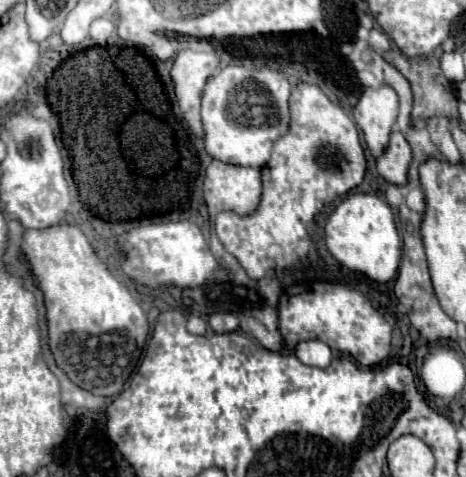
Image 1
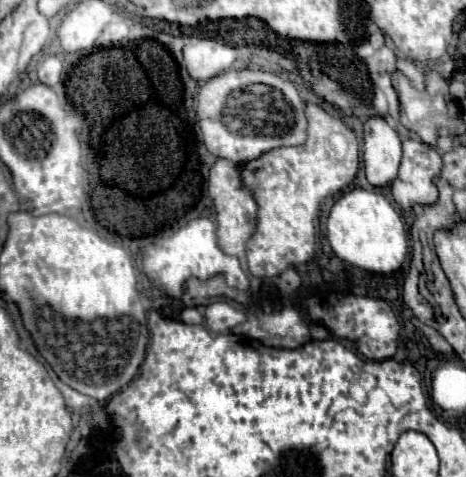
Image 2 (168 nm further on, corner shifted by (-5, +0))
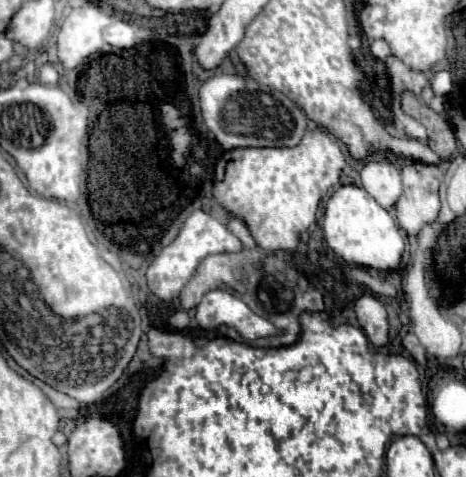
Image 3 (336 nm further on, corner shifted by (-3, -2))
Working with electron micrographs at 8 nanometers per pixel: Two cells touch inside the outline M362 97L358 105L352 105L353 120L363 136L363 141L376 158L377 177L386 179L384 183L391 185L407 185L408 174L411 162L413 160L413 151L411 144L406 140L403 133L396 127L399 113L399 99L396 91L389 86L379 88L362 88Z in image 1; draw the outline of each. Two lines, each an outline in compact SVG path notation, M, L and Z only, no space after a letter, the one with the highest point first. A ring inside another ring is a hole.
M389 86L362 88L361 92L358 105L352 105L352 116L369 152L377 159L386 151L396 127L399 99Z
M394 127L386 151L375 161L378 179L384 177L386 185L407 185L412 160L411 144L399 128Z

